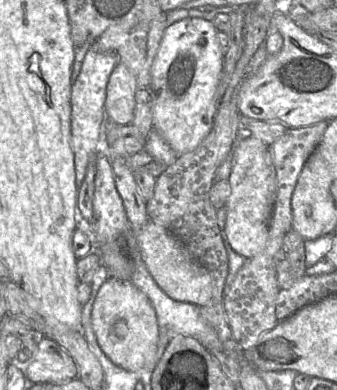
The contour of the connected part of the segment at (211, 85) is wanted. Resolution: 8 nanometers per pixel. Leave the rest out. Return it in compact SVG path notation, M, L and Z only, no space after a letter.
M185 18L165 29L151 71L153 127L177 155L194 150L210 132L223 77L223 55L212 21Z

